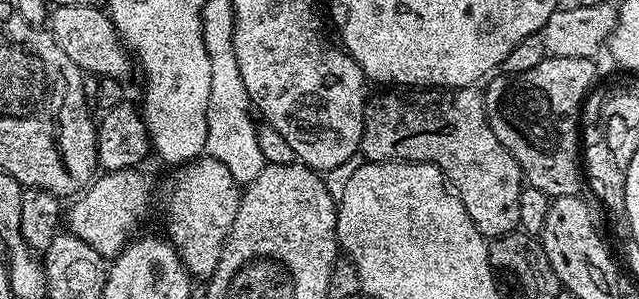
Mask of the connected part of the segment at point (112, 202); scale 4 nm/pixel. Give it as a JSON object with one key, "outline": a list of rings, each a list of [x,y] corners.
{"outline":[[[121,169],[118,172],[99,174],[89,187],[72,203],[66,215],[69,232],[89,243],[102,257],[112,259],[133,238],[135,227],[148,209],[152,191],[147,177],[141,170]]]}

